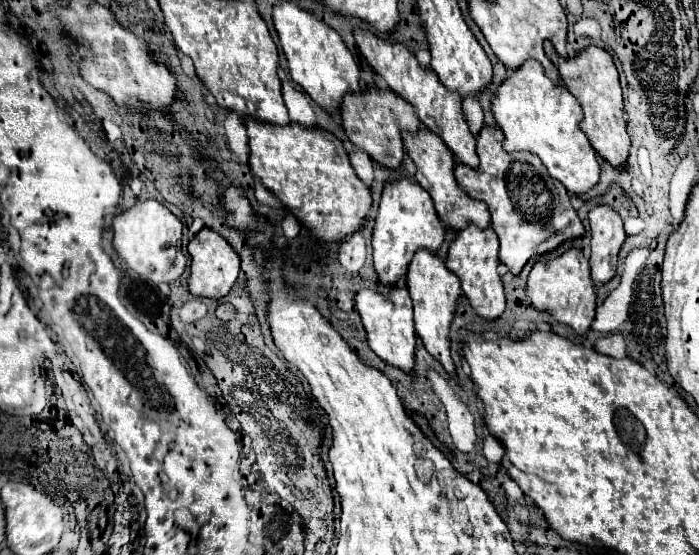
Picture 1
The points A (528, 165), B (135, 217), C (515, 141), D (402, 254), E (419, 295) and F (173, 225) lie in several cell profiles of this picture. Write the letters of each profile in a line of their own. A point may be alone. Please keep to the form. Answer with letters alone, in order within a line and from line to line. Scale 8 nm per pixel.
A
B F
C
D
E

